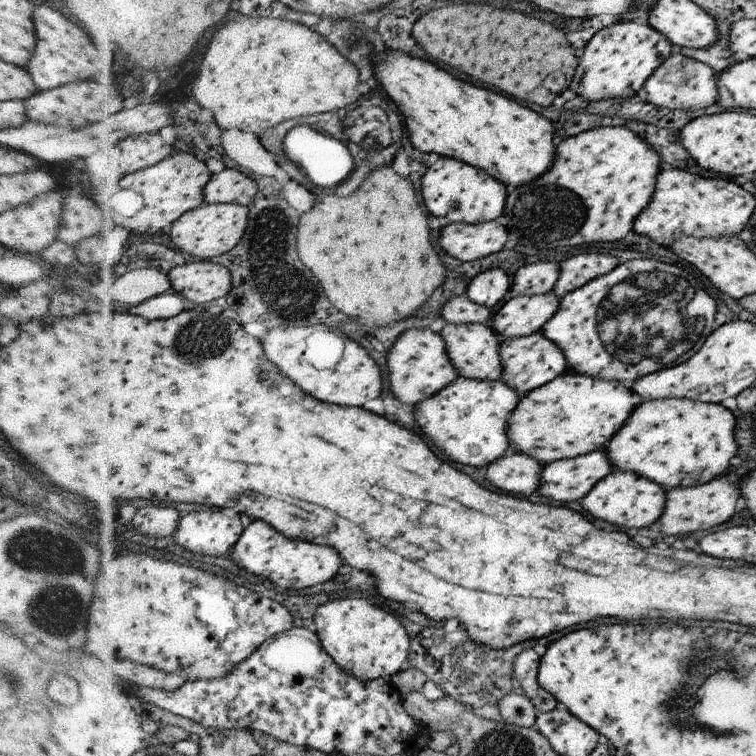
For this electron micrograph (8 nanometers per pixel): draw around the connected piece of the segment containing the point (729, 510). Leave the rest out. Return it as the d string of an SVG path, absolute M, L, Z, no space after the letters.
M726 474L713 478L712 481L701 485L694 485L686 488L675 488L668 491L668 500L666 500L666 510L662 513L659 524L660 534L692 534L692 532L704 532L714 526L720 526L728 522L736 512L736 504L740 500L740 486L737 483L732 484L728 481Z

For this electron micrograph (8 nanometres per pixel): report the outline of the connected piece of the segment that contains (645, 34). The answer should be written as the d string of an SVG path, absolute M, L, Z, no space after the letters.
M617 22L602 27L584 47L569 88L590 102L636 96L653 72L670 56L671 42L646 24Z

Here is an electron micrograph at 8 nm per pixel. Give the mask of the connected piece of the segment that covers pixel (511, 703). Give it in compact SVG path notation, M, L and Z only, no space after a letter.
M510 693L498 701L502 720L519 727L533 727L536 722L536 708L526 695Z

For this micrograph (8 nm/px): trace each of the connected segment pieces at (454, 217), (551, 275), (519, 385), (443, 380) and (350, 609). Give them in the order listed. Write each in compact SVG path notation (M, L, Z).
M439 157L435 164L427 167L421 184L420 192L422 192L422 198L424 198L430 214L444 216L448 222L463 222L473 225L494 221L505 213L508 186L470 163L450 157Z
M540 262L528 264L514 274L512 295L541 295L553 290L560 278L561 268L558 263Z
M541 330L528 336L503 341L500 356L504 364L504 374L499 380L512 387L521 397L553 381L566 370L565 353L554 341L546 338Z
M428 327L410 328L391 342L394 344L386 355L390 390L404 404L418 405L458 378L457 370L450 362L445 340Z
M336 598L324 603L316 613L315 624L324 648L352 676L363 681L380 677L390 680L408 658L408 636L402 624L378 606L358 598Z

